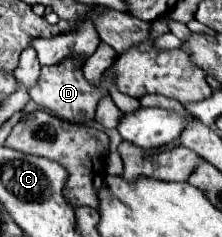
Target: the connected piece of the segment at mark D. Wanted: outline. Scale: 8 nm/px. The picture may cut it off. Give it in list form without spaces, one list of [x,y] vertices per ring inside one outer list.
[[[62,62],[62,66],[42,66],[42,74],[38,78],[38,84],[34,86],[34,90],[30,88],[28,94],[30,98],[48,108],[50,112],[54,112],[56,116],[68,120],[68,122],[90,122],[94,120],[94,112],[96,112],[96,104],[100,100],[100,96],[104,96],[108,90],[108,80],[102,78],[102,88],[94,88],[84,76],[82,76],[82,68],[80,62]]]

